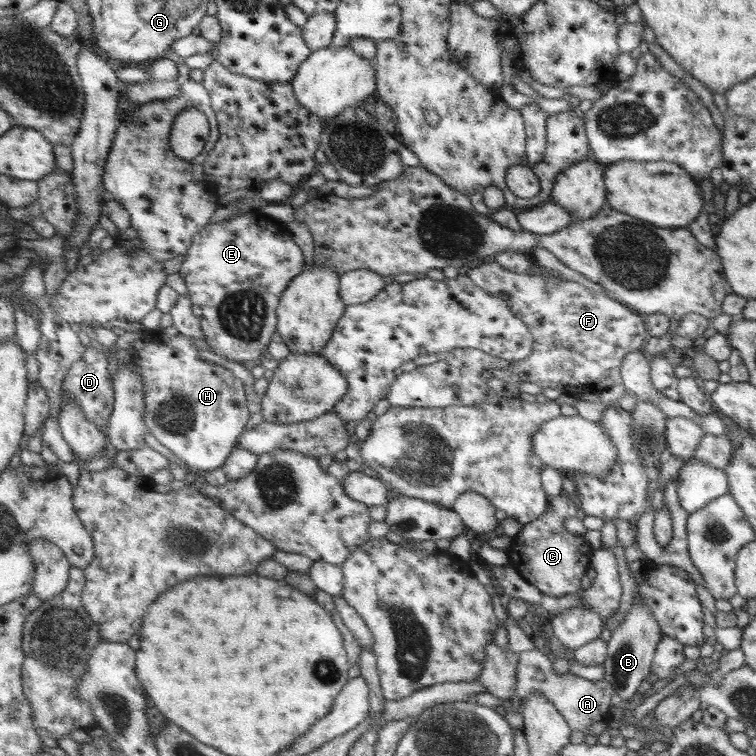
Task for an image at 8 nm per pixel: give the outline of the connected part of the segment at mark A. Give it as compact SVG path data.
M526 650L518 652L517 655L517 686L513 687L517 700L523 703L529 694L541 692L541 696L555 706L555 710L561 714L571 731L579 731L583 735L590 734L597 738L601 731L608 728L609 702L614 691L605 679L591 681L569 672L556 674L549 658L545 656L545 650Z

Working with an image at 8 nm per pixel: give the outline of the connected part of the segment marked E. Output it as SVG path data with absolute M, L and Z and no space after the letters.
M239 212L227 221L209 223L196 234L178 274L184 279L192 300L193 314L201 320L206 344L214 354L243 364L269 354L269 344L278 331L280 298L289 283L305 268L301 248L295 244L291 232L262 212Z

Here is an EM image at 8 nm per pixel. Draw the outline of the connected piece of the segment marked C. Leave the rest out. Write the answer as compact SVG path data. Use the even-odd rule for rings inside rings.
M562 492L547 502L546 510L532 523L523 525L504 552L508 564L527 584L539 590L541 595L559 597L569 592L578 592L585 586L585 573L590 564L592 549L582 537L575 536L564 526L567 518L582 519L585 516L577 508L576 499Z

